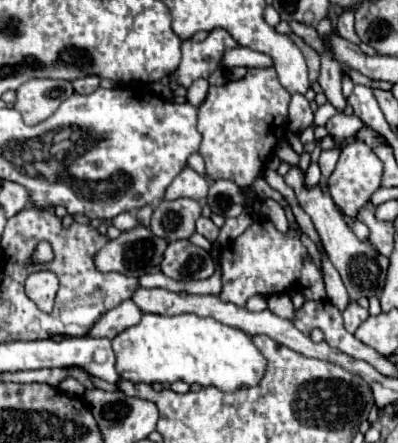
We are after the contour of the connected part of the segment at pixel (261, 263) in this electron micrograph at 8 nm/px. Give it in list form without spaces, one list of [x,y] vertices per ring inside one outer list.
[[[254,221],[240,237],[232,241],[232,245],[222,251],[222,301],[244,305],[252,295],[270,297],[292,287],[300,277],[306,255],[308,249],[300,239],[300,229],[290,227],[288,233],[280,233],[270,221]]]

